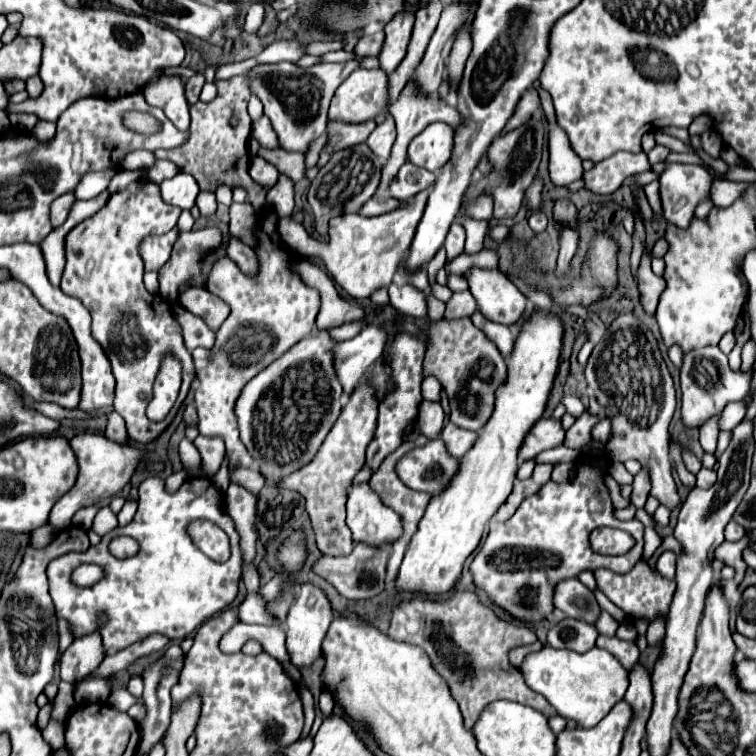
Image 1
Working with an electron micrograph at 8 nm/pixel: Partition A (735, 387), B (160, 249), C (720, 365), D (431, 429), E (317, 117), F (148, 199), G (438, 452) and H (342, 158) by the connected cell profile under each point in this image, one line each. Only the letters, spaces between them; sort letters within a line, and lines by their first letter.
A C
B
D
E
F
G
H

